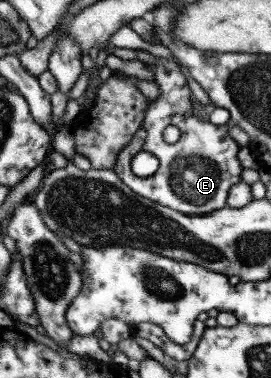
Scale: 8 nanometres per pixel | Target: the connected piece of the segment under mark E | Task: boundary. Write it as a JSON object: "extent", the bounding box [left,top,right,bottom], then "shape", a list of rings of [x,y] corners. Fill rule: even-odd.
{"extent":[112,57,243,214],"shape":[[[155,57],[155,59],[158,66],[152,67],[156,71],[156,78],[153,81],[158,84],[162,93],[156,101],[149,103],[143,127],[132,137],[132,141],[122,151],[118,151],[117,165],[114,165],[112,170],[125,185],[130,187],[131,191],[180,213],[205,214],[222,209],[227,205],[230,189],[238,183],[242,183],[241,172],[243,167],[237,156],[241,146],[230,137],[226,125],[213,125],[209,121],[201,121],[192,115],[193,106],[190,100],[193,100],[193,95],[185,76],[174,61],[158,57]],[[140,151],[148,151],[160,160],[158,171],[150,177],[137,177],[131,169],[132,158]]]}

